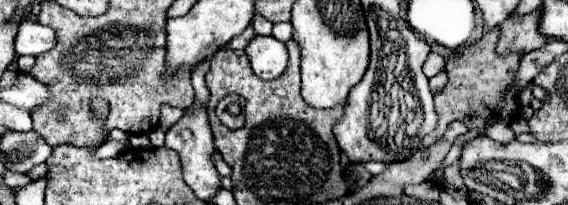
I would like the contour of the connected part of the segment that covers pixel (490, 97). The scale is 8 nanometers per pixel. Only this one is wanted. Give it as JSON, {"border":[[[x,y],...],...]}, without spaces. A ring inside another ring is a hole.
{"border":[[[492,29],[480,41],[466,45],[458,57],[448,59],[448,63],[446,63],[448,83],[438,95],[434,95],[434,111],[438,115],[438,129],[434,129],[430,135],[426,135],[426,139],[422,139],[422,145],[436,143],[452,121],[464,121],[470,129],[482,129],[496,121],[512,123],[512,119],[518,117],[516,97],[510,93],[510,95],[506,95],[506,99],[500,99],[500,95],[506,89],[510,89],[510,85],[514,83],[514,77],[516,77],[516,71],[520,65],[520,55],[518,53],[512,53],[508,57],[498,55],[494,51],[496,41],[498,41],[498,29]],[[468,113],[472,113],[476,117],[468,119],[466,117]]]}

